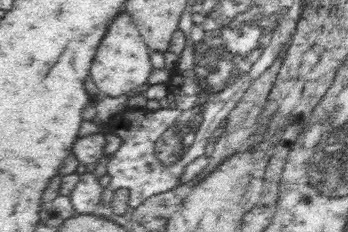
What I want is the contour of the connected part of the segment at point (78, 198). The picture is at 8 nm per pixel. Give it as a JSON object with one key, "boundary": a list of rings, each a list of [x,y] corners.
{"boundary":[[[83,173],[77,188],[70,194],[70,201],[78,214],[96,214],[100,209],[102,186],[93,173]]]}

